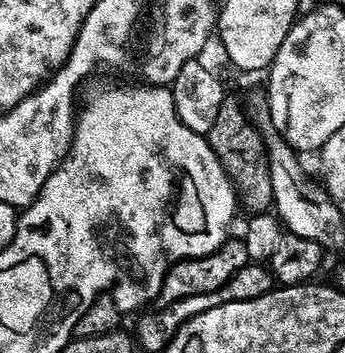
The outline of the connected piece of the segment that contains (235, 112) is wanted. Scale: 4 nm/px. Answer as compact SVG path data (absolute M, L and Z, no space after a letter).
M227 99L223 107L219 107L219 112L215 118L215 124L211 126L211 131L207 135L207 140L211 151L219 159L223 171L229 176L229 182L233 184L233 191L237 194L237 203L242 210L246 209L246 214L268 214L273 209L273 192L271 191L271 175L269 174L269 153L265 149L265 144L261 138L261 133L253 126L248 112L233 99Z

